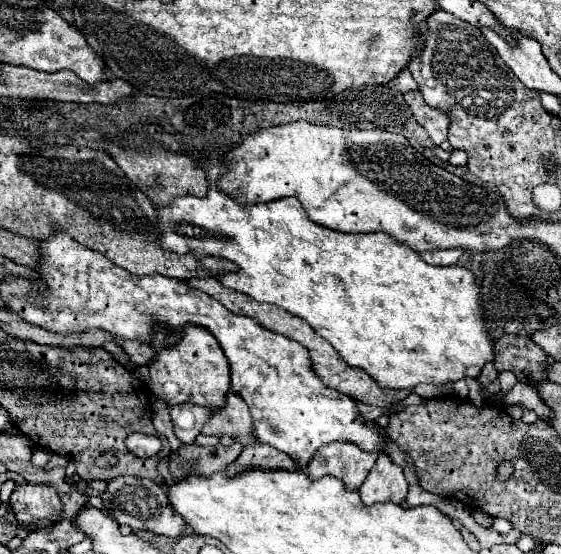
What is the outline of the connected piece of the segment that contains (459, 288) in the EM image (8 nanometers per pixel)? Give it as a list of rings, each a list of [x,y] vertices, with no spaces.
[[[216,150],[214,154],[210,154],[208,160],[202,162],[202,168],[208,174],[208,196],[206,198],[196,198],[196,196],[178,196],[174,198],[172,206],[164,206],[158,208],[158,216],[160,216],[160,228],[164,232],[162,244],[166,250],[172,250],[176,254],[210,254],[210,256],[218,256],[218,258],[228,258],[234,264],[240,266],[240,272],[222,272],[220,274],[220,282],[232,290],[244,292],[248,296],[252,296],[258,302],[268,302],[268,304],[276,304],[284,310],[288,310],[290,314],[306,320],[324,340],[328,340],[338,354],[344,358],[344,362],[348,366],[356,366],[362,368],[376,384],[382,384],[382,388],[408,388],[412,390],[416,384],[420,382],[428,382],[428,384],[450,384],[450,382],[458,382],[462,378],[476,378],[486,362],[494,362],[492,356],[492,336],[490,336],[490,328],[488,328],[488,320],[484,316],[484,310],[480,308],[480,288],[476,286],[476,280],[472,276],[470,270],[462,268],[462,266],[428,266],[418,252],[414,252],[412,248],[408,248],[408,244],[400,244],[396,240],[392,240],[386,232],[372,232],[370,236],[354,236],[354,234],[344,234],[344,232],[334,232],[328,230],[324,226],[314,224],[308,214],[304,212],[304,208],[298,204],[296,198],[280,198],[274,202],[266,202],[266,204],[250,204],[250,206],[242,206],[238,204],[234,198],[226,196],[224,192],[220,192],[216,188],[216,180],[218,176],[226,170],[220,158],[220,150]]]

